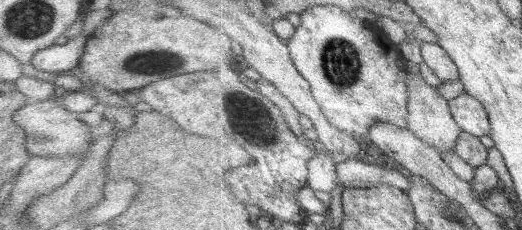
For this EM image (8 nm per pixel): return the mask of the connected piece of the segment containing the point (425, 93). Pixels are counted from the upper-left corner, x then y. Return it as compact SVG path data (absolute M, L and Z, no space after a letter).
M420 72L408 73L408 129L412 130L418 138L424 142L432 144L436 150L440 150L441 154L450 154L455 152L456 142L460 138L463 130L459 123L455 120L455 115L451 112L449 101L440 94L438 89L430 86L424 81Z

